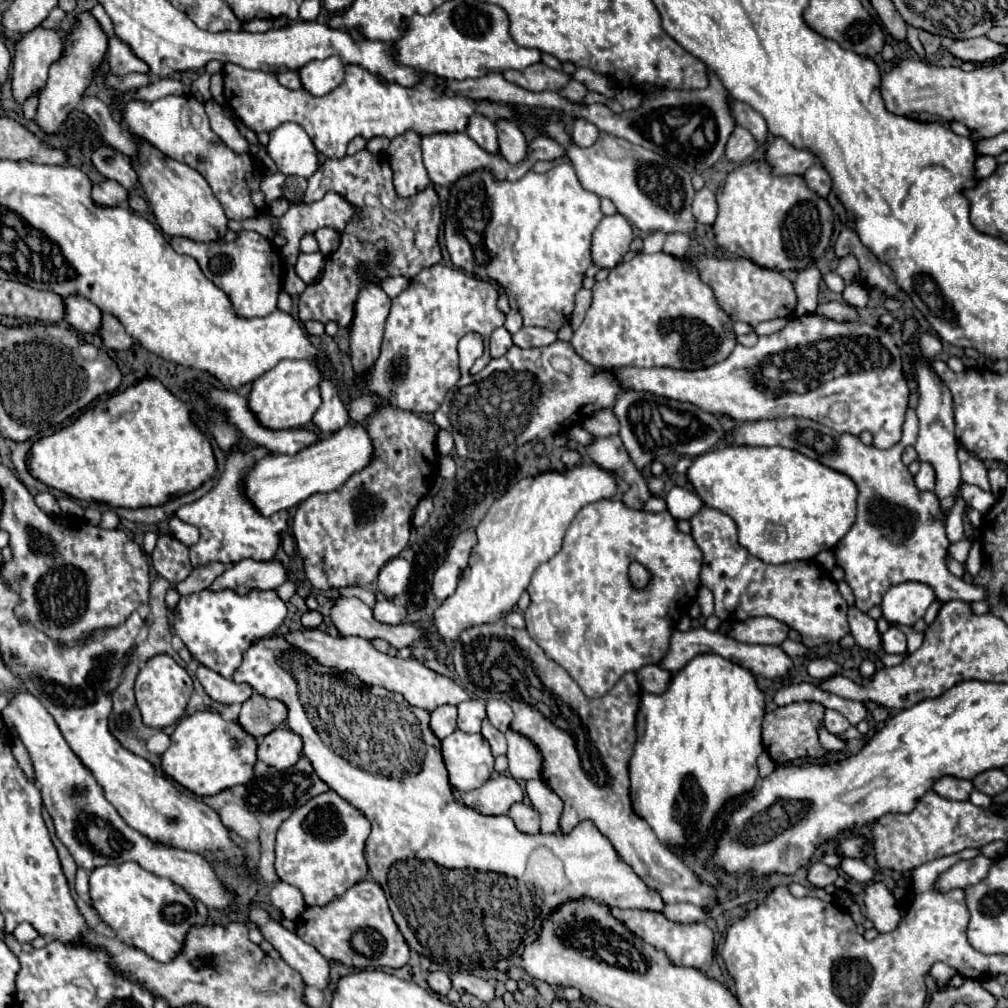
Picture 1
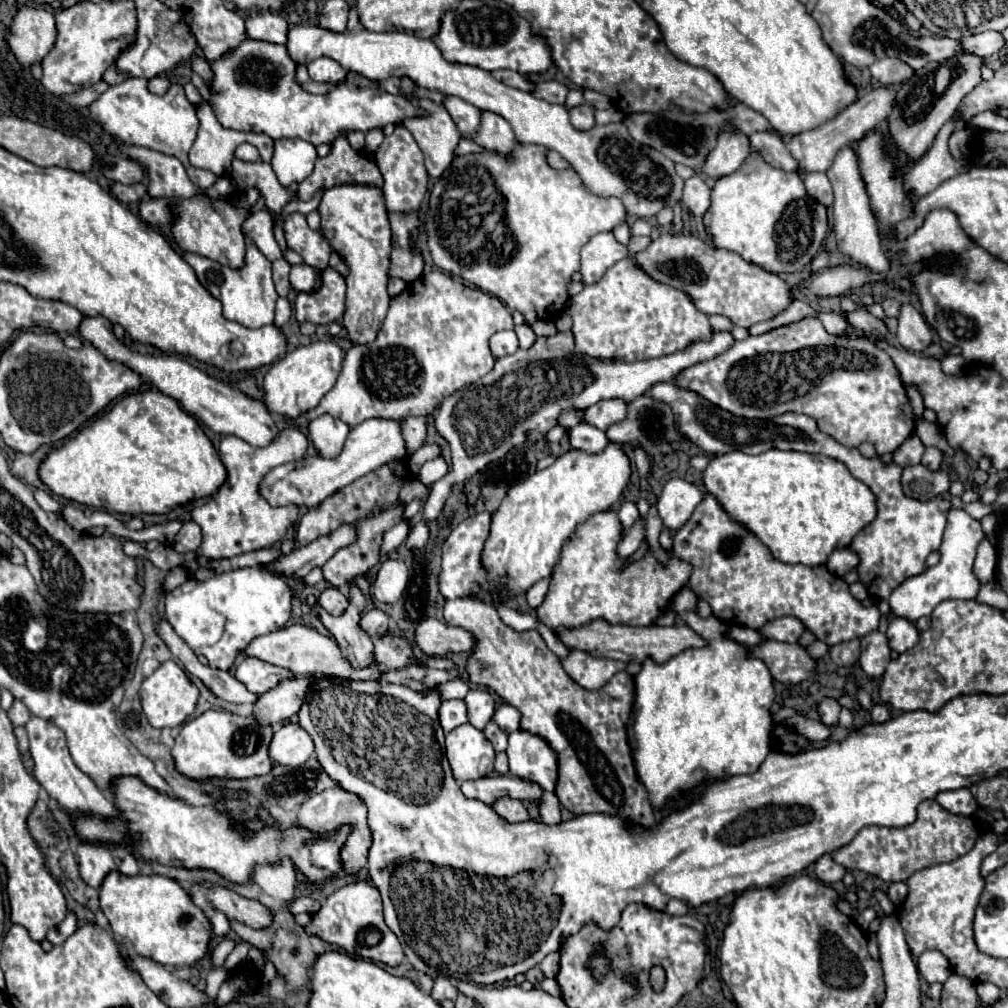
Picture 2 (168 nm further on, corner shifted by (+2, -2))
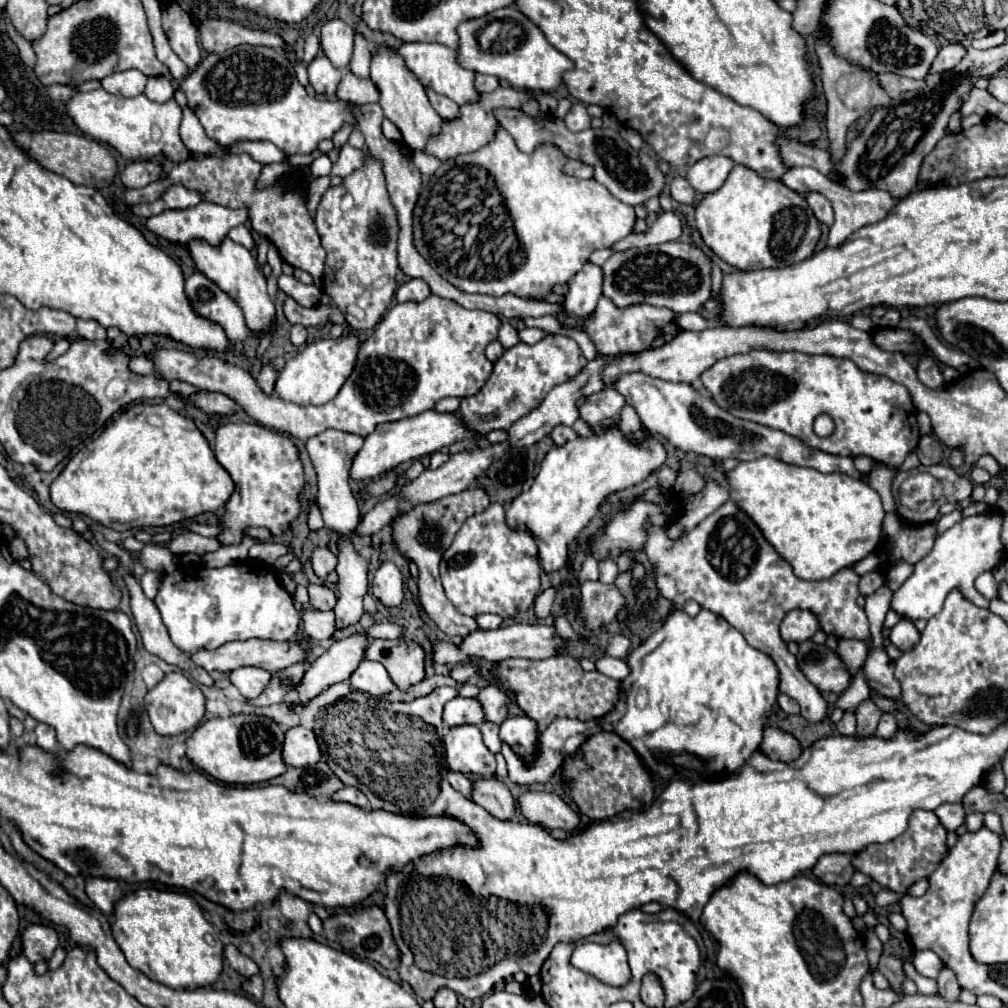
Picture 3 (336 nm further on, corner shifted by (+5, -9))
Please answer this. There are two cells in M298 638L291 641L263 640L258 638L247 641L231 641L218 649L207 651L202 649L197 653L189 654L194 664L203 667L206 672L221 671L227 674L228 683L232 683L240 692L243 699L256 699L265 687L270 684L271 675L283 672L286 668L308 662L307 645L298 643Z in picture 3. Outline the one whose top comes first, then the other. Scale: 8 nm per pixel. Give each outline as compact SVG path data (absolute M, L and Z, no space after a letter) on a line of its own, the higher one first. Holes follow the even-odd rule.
M258 638L247 639L247 641L231 641L225 643L218 649L207 651L202 649L197 653L189 654L194 664L198 667L203 667L206 672L221 671L225 674L239 669L240 667L251 666L264 669L267 673L274 675L274 673L283 672L286 668L294 666L294 664L301 664L308 662L307 645L303 646L298 643L298 638L291 641L276 641L263 640Z
M245 666L227 673L228 683L232 683L243 699L256 699L270 684L271 674L258 667Z

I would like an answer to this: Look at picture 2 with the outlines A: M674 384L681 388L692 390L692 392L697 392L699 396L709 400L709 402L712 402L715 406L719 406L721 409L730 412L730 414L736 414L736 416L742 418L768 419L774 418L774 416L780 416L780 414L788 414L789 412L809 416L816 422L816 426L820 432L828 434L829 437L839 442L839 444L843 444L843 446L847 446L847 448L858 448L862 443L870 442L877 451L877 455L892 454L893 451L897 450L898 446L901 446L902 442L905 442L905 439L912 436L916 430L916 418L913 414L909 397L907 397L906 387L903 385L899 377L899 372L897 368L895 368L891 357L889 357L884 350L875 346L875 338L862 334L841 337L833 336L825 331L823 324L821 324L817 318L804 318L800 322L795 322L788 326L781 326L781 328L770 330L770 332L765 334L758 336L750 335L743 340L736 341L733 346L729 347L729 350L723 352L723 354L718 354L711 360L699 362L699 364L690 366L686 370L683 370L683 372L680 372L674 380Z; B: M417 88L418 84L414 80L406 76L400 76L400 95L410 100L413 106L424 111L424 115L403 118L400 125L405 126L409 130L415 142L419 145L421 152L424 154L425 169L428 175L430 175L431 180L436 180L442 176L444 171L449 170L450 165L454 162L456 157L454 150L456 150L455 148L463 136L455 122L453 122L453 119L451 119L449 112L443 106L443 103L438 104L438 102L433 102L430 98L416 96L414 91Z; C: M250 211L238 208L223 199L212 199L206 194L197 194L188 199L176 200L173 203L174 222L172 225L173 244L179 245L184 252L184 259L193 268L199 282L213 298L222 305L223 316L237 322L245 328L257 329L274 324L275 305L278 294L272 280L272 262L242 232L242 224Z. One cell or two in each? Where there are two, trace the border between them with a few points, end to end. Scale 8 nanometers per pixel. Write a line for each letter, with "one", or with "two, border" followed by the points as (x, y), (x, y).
A: one
B: one
C: two, border (246, 239), (244, 264), (239, 268), (223, 265), (197, 253), (184, 253)

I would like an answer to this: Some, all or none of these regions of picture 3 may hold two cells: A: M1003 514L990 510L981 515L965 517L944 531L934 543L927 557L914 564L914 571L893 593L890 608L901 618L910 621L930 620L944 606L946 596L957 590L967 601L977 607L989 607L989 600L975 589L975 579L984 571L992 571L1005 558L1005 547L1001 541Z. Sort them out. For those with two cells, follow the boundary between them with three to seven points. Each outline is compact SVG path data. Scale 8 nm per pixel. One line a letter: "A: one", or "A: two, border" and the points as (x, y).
A: one

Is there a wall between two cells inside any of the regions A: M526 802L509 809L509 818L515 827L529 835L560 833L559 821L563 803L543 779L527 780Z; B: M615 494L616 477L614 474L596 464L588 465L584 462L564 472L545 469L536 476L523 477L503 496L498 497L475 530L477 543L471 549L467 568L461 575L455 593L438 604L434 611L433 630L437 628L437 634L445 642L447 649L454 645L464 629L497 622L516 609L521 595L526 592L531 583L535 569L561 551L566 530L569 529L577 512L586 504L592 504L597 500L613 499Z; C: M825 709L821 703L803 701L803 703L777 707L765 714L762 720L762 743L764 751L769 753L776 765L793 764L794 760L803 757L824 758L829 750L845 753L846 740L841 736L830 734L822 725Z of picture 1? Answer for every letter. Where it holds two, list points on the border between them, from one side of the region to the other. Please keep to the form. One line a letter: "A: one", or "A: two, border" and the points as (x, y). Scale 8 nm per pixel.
A: two, border (526, 801), (539, 814), (540, 832)
B: one
C: two, border (822, 725), (818, 728), (818, 741), (826, 751)

